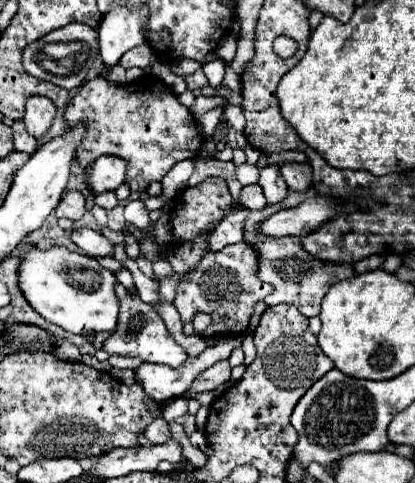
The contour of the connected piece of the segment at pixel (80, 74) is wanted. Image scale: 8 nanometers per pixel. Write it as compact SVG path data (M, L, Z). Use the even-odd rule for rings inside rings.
M73 22L73 24L67 24L63 28L57 28L57 30L49 32L49 34L45 34L43 38L39 38L39 42L33 42L31 46L27 46L23 50L23 66L31 76L47 80L47 82L53 82L53 84L57 84L57 86L61 86L65 90L73 90L73 88L83 86L89 78L93 78L99 72L99 64L101 64L101 58L99 58L97 30L87 26L87 24L79 24L79 22ZM75 40L83 42L83 50L79 54L73 54L73 56L67 56L67 58L51 58L49 54L45 54L47 44L59 44L59 42L65 44L65 42L75 42Z

